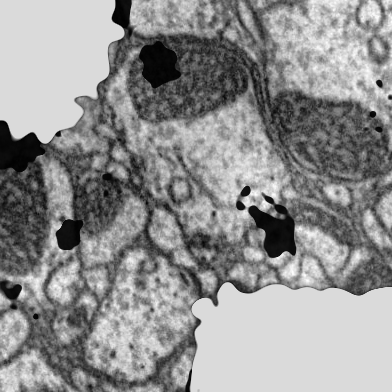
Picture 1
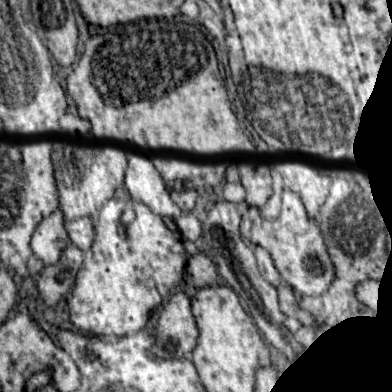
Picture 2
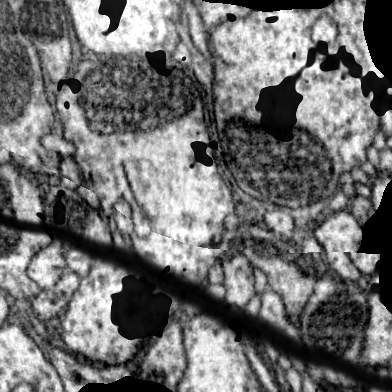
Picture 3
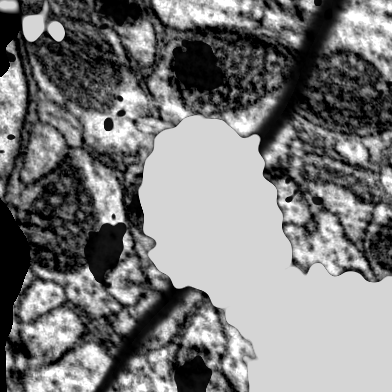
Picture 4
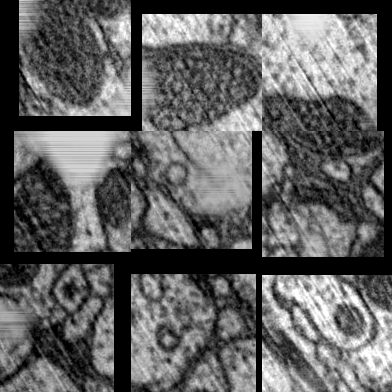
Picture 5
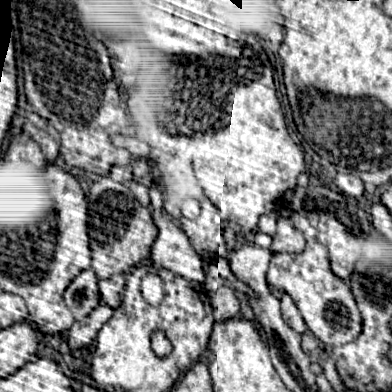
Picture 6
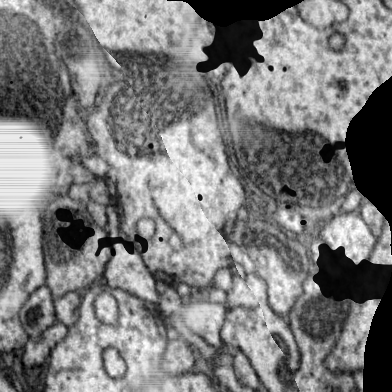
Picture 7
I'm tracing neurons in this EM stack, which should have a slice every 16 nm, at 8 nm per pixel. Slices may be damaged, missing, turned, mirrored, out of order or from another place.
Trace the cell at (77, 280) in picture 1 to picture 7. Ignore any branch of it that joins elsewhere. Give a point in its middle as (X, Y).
(38, 313)

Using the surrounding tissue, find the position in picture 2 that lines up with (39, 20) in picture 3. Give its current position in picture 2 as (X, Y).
(41, 8)

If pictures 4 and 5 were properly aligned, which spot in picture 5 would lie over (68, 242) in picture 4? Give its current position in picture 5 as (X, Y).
(48, 240)

